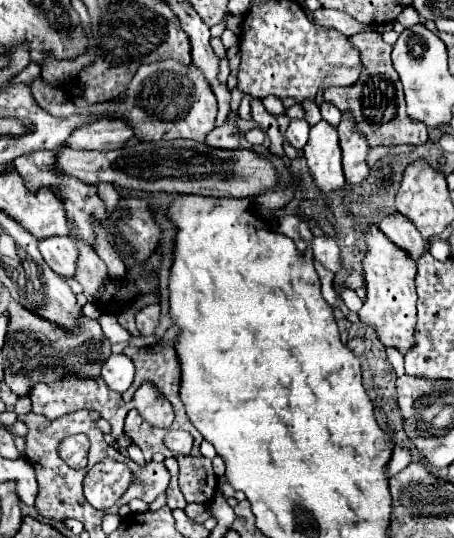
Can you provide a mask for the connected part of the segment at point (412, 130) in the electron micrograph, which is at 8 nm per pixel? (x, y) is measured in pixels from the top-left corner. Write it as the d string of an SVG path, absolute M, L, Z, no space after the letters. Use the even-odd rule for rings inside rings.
M364 32L350 38L362 56L362 76L354 88L330 88L324 92L324 102L334 104L340 112L350 112L358 126L358 132L366 138L368 146L392 146L392 144L426 144L428 128L424 124L410 124L406 120L406 102L398 74L394 72L390 52L392 46L382 40L378 32Z

